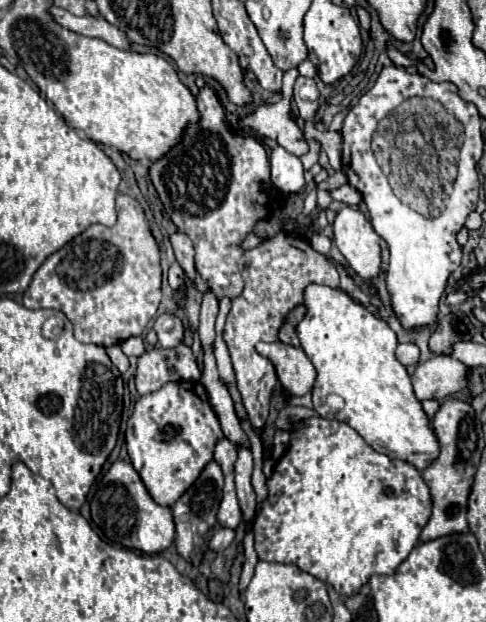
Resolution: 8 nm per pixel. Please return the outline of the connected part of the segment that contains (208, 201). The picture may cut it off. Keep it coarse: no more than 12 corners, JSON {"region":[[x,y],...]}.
{"region":[[212,88],[200,122],[150,166],[218,298],[244,288],[240,244],[272,212],[270,164],[228,130]]}

